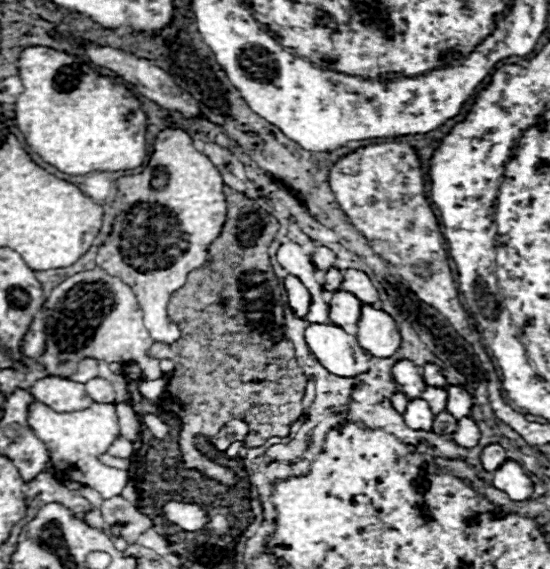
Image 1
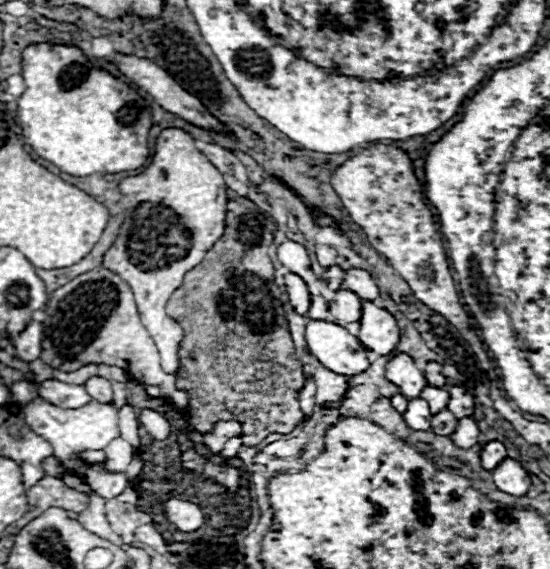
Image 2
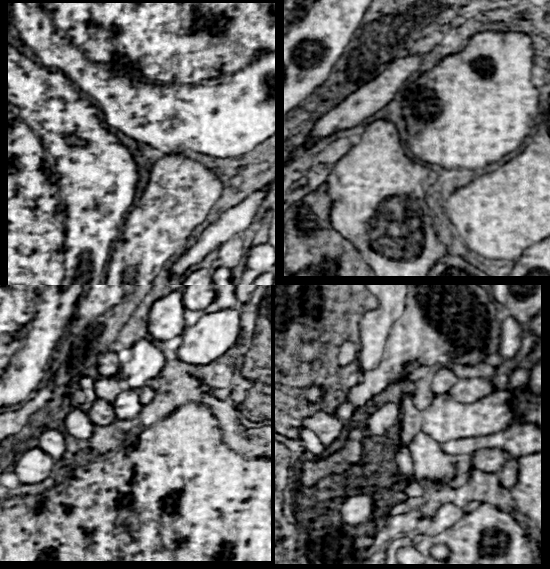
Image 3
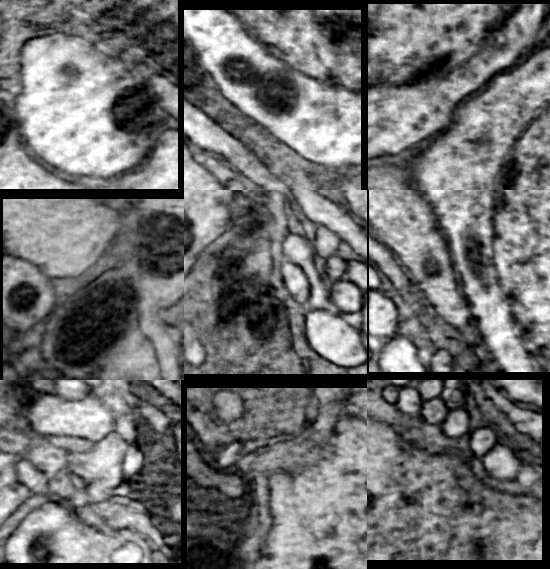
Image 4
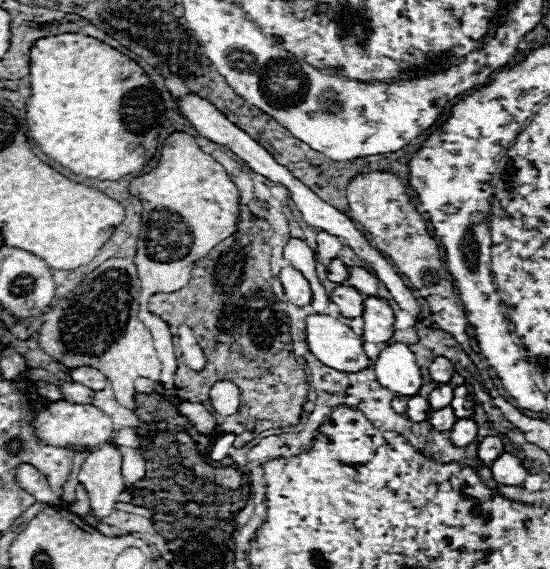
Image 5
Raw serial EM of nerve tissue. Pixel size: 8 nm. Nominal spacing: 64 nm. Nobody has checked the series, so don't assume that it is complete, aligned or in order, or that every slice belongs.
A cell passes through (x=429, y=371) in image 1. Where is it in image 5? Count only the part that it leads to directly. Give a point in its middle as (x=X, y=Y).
(x=441, y=370)

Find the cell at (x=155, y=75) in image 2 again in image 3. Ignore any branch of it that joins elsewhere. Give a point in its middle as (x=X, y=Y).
(x=361, y=104)

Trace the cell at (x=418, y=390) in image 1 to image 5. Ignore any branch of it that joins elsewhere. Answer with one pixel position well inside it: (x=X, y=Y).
(x=396, y=369)

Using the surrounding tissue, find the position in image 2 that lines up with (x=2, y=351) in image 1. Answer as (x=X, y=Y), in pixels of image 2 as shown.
(x=2, y=351)

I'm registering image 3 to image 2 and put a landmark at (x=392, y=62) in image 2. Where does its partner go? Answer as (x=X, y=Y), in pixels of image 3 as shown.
(x=165, y=65)

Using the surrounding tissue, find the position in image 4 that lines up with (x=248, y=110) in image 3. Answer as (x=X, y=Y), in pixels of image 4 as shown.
(x=303, y=116)

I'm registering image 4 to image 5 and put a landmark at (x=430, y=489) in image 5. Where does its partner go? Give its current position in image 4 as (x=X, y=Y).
(x=421, y=479)

